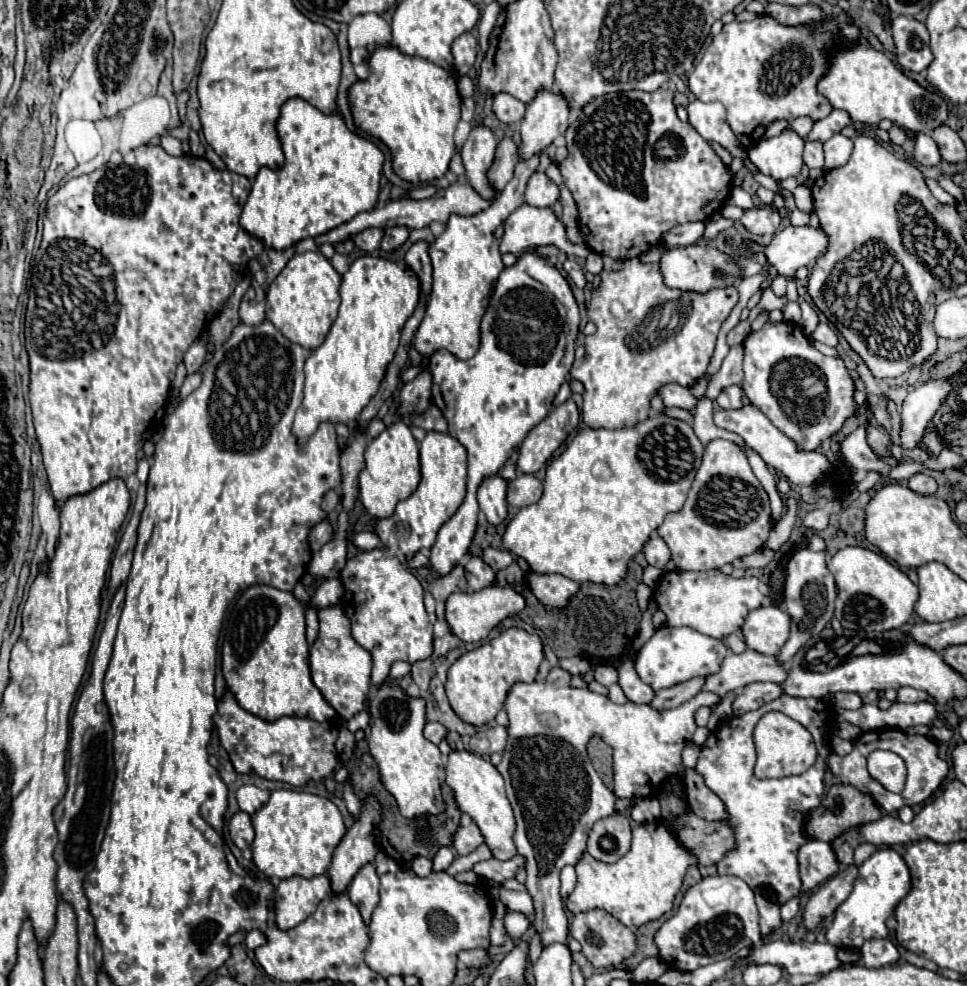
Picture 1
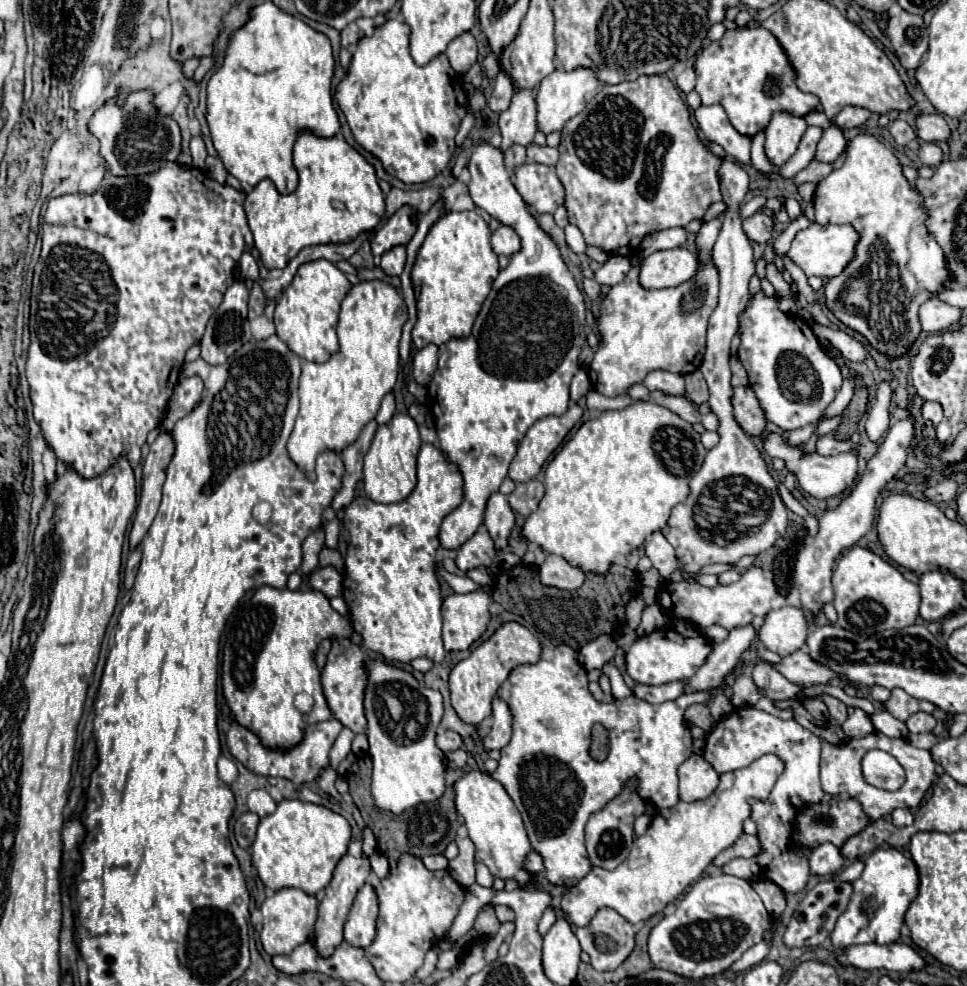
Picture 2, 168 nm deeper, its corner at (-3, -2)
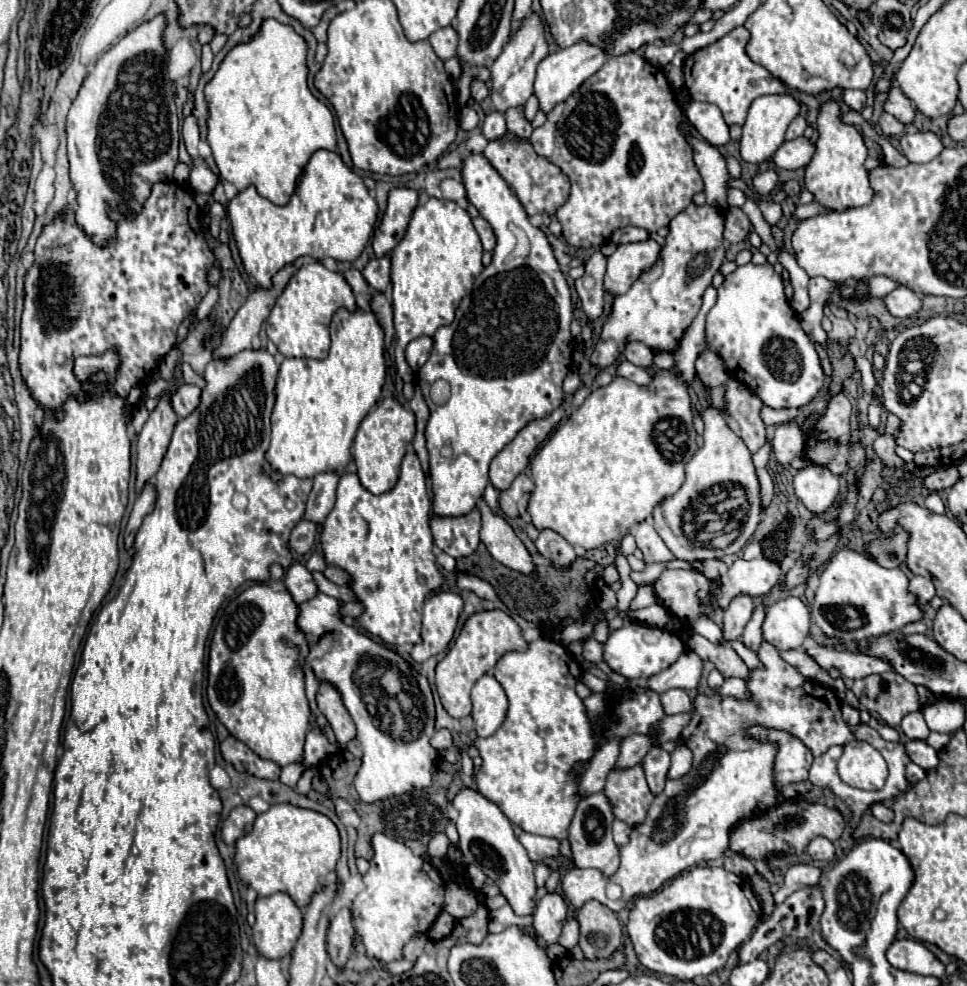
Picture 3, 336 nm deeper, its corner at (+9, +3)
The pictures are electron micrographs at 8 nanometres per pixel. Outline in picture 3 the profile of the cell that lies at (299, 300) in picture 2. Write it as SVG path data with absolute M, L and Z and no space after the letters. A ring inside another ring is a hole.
M307 261L289 281L285 291L275 301L271 315L267 319L267 337L285 357L307 357L307 359L325 359L329 353L329 325L337 309L345 307L355 311L355 295L347 285L345 277L329 271L319 261Z

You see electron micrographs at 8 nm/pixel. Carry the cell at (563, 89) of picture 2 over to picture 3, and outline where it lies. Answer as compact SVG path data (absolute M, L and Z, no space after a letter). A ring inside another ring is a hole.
M577 41L571 47L559 49L555 53L551 53L549 57L545 57L539 67L537 67L537 79L535 79L535 95L539 99L539 107L541 111L549 113L557 103L565 101L573 91L577 91L577 87L589 79L603 63L607 61L607 53L597 47L591 45L589 41Z

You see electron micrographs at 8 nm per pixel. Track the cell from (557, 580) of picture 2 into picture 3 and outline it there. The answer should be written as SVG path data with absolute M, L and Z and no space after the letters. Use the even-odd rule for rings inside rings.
M549 529L541 531L535 545L537 545L539 553L543 557L549 557L555 565L569 565L569 563L575 561L573 547L561 535L557 535L555 531L549 531Z

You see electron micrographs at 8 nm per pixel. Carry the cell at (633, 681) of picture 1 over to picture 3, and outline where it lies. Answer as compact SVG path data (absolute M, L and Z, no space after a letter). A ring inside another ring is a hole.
M685 649L679 655L679 661L673 663L673 667L667 667L665 671L653 675L643 685L655 693L663 693L667 689L695 689L703 673L703 661L695 651Z

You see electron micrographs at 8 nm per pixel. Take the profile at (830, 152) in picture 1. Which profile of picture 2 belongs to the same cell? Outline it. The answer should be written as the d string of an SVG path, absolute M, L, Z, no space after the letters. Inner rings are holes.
M829 126L821 138L821 142L817 144L817 154L815 158L819 162L827 162L833 164L843 152L847 152L849 140L843 136L843 132L837 126Z

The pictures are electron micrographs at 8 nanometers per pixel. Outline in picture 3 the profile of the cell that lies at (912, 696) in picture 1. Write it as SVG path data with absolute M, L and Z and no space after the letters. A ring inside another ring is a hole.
M881 673L857 679L851 691L859 699L861 709L877 715L889 727L897 727L907 713L921 711L913 683L901 679L897 673Z

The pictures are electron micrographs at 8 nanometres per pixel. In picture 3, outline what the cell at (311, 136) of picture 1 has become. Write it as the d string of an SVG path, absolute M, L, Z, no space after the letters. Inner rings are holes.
M317 151L309 159L287 205L273 205L261 197L255 187L247 187L229 201L227 213L245 271L257 281L257 287L271 289L273 275L299 257L311 257L315 261L331 257L353 263L373 233L377 203L361 177L357 177L337 153Z

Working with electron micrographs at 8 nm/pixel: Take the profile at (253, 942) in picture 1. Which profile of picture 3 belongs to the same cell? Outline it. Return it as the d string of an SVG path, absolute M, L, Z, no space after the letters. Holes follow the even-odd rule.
M275 893L271 897L259 897L255 903L257 921L253 925L253 945L265 959L283 959L289 955L301 935L301 909L287 893Z

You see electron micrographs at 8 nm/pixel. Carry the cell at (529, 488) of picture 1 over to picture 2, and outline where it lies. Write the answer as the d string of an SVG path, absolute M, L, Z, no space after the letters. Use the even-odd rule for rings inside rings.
M529 480L529 482L517 484L515 490L507 496L507 500L515 512L529 516L531 512L537 510L543 494L545 494L545 486L539 480Z

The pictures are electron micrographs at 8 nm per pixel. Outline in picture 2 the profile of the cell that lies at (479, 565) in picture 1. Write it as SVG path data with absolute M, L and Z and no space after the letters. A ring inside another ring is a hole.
M481 526L475 532L475 536L457 550L457 566L461 572L491 566L493 558L495 558L495 548L485 526Z

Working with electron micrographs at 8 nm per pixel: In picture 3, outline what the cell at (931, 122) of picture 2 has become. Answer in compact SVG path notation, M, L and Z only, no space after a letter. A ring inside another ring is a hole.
M899 85L891 87L889 91L889 99L885 101L885 111L895 115L901 123L911 123L915 117L915 109L911 107L911 101L903 95L903 91L899 89Z

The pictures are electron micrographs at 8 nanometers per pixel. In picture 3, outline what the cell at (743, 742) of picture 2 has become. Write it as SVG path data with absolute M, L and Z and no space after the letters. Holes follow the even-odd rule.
M751 727L749 731L753 737L765 741L777 743L777 759L775 759L775 781L777 785L787 785L793 781L805 781L807 779L807 769L813 763L811 751L795 737L783 731L769 731L763 727Z

